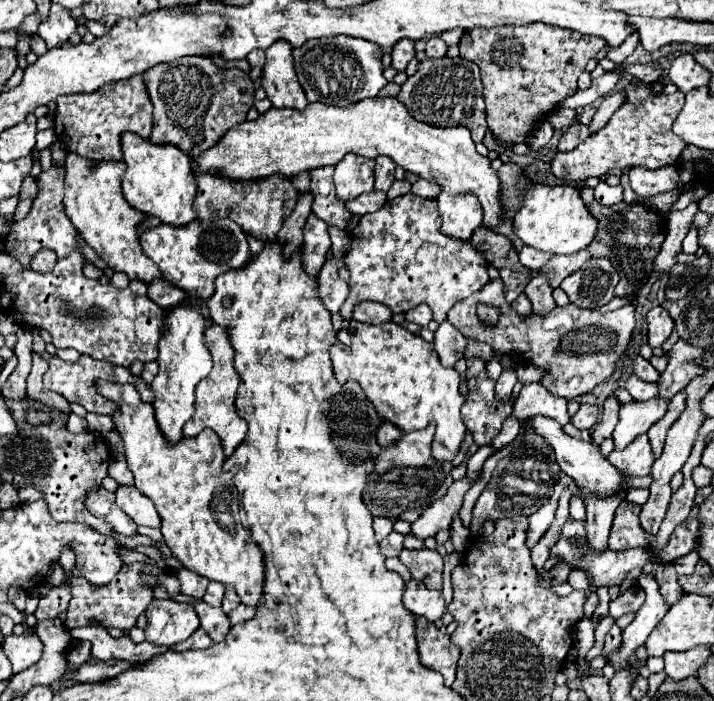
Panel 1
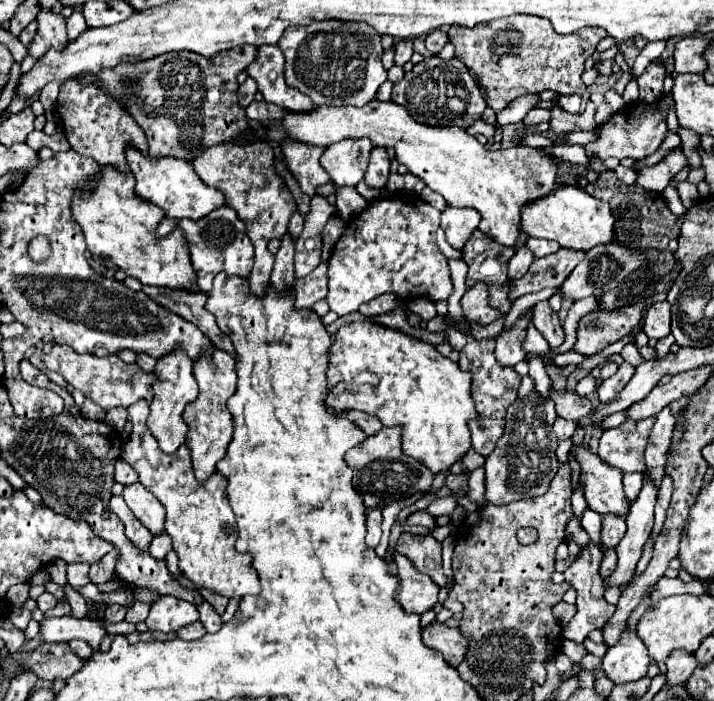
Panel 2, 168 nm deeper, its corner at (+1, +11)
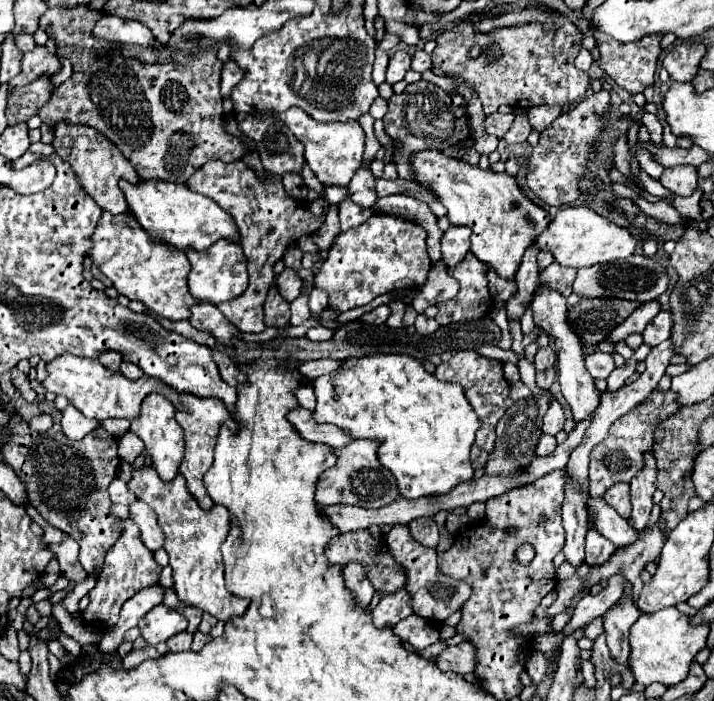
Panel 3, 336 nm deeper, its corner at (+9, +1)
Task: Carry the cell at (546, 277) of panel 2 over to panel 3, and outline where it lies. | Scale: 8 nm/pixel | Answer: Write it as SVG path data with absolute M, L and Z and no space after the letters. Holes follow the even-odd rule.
M552 263L552 265L548 265L546 269L540 271L540 283L558 291L564 297L568 297L572 293L574 277L576 277L576 269L562 267L558 263Z

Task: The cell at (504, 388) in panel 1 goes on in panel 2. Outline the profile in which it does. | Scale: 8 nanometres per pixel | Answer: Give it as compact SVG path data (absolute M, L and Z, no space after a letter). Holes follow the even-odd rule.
M528 309L524 315L520 315L518 321L510 329L506 329L498 335L496 359L500 361L500 365L514 367L522 359L526 359L526 351L522 347L522 341L526 339L526 329L528 329L530 321L532 321L532 309Z

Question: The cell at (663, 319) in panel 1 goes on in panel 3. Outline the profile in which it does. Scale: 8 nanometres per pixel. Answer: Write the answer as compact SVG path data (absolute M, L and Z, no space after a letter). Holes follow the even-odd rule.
M660 311L652 323L648 323L648 327L644 329L642 337L644 337L644 343L646 345L658 345L666 339L670 339L670 329L672 329L672 317L668 311Z

